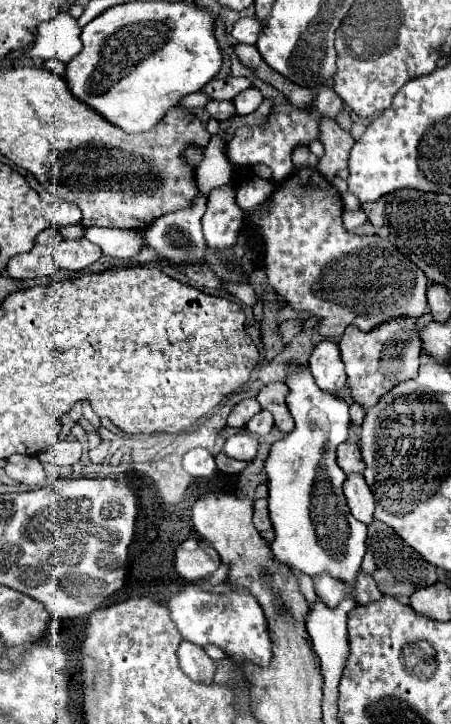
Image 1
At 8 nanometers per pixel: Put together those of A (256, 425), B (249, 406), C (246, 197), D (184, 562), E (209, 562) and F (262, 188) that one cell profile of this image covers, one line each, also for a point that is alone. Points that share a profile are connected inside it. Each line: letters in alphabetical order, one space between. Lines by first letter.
A
B
C F
D E

